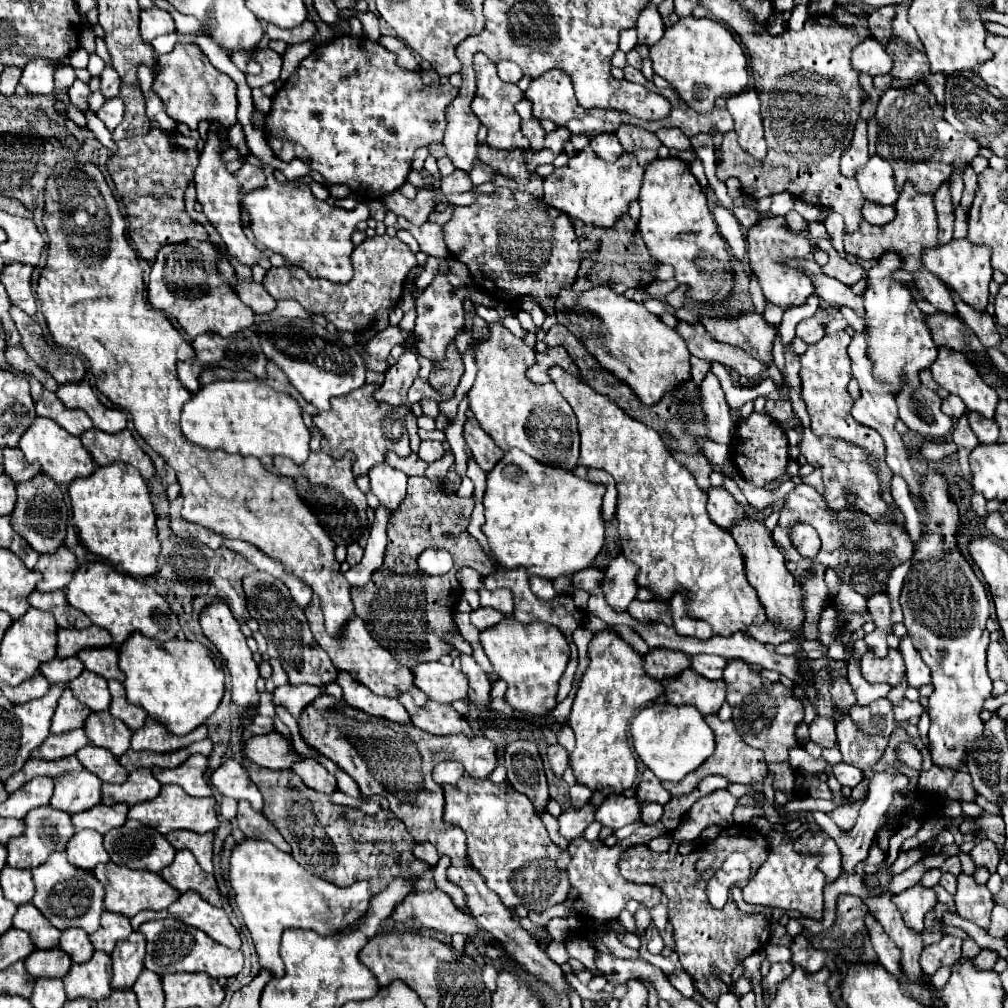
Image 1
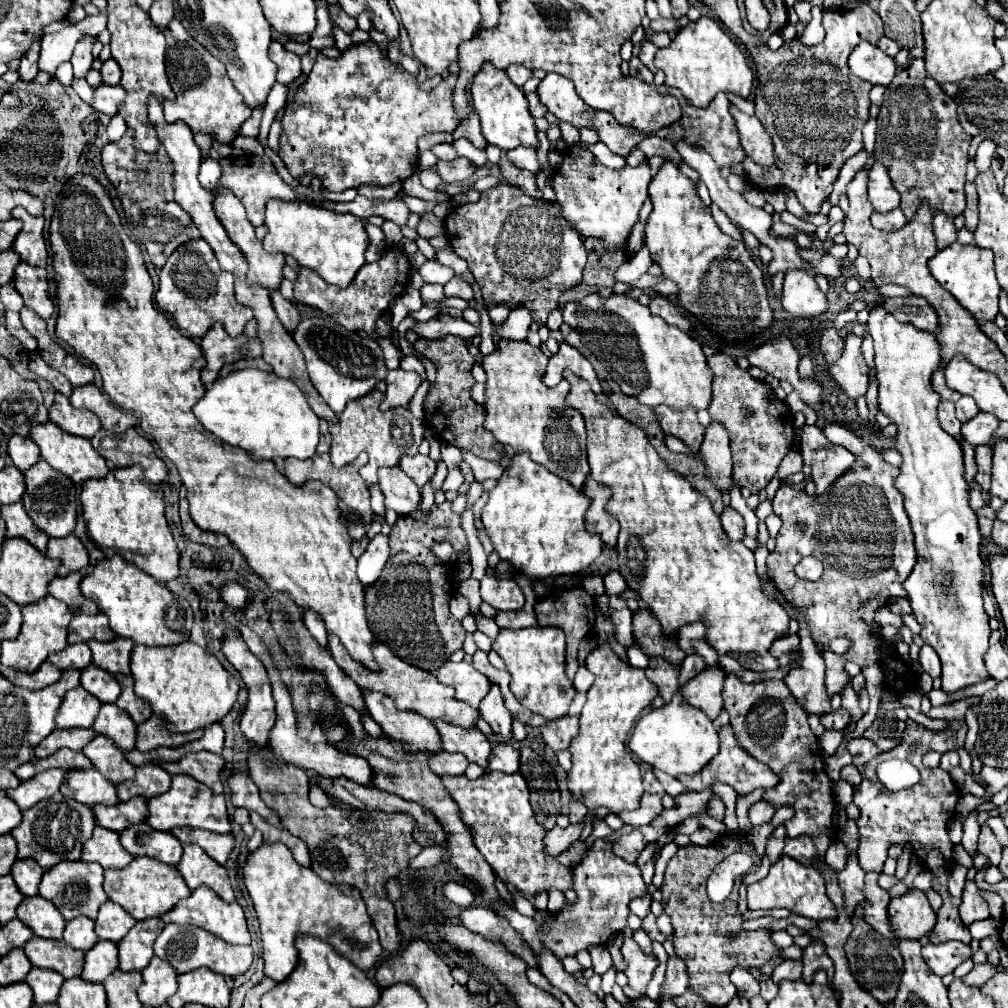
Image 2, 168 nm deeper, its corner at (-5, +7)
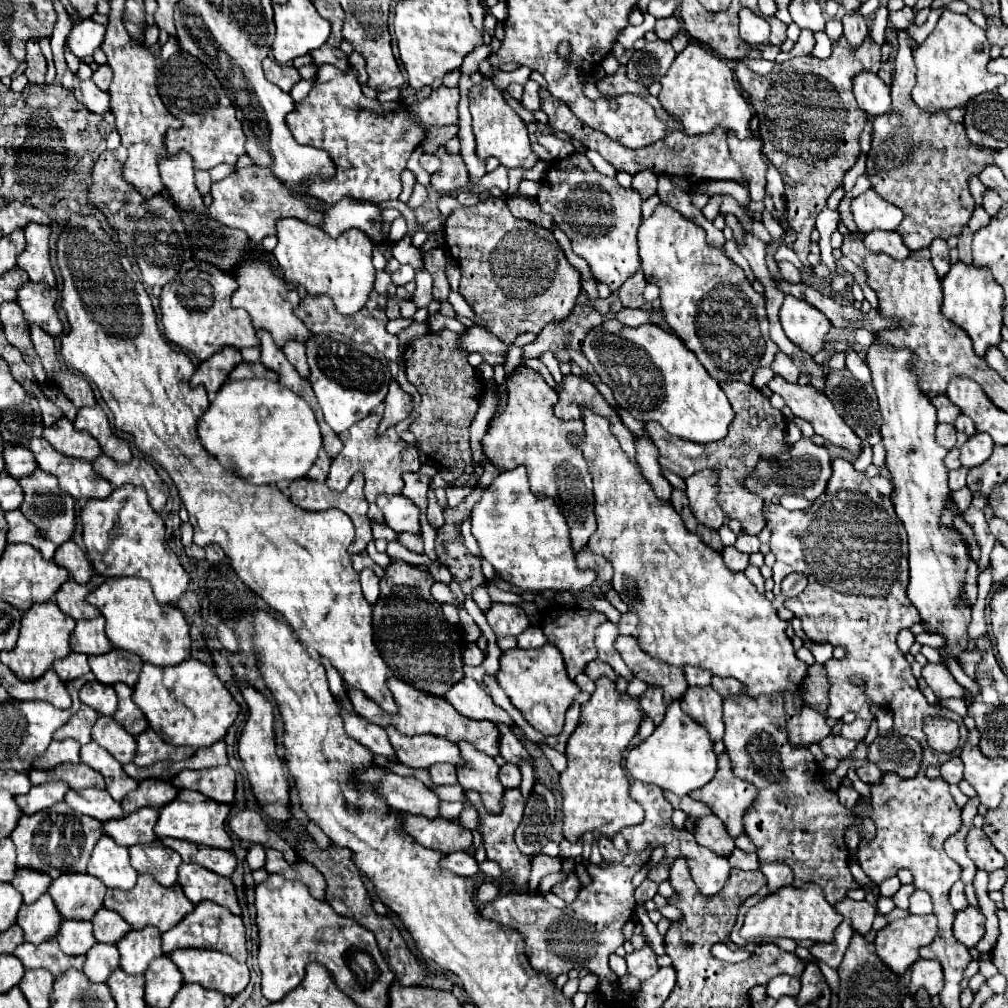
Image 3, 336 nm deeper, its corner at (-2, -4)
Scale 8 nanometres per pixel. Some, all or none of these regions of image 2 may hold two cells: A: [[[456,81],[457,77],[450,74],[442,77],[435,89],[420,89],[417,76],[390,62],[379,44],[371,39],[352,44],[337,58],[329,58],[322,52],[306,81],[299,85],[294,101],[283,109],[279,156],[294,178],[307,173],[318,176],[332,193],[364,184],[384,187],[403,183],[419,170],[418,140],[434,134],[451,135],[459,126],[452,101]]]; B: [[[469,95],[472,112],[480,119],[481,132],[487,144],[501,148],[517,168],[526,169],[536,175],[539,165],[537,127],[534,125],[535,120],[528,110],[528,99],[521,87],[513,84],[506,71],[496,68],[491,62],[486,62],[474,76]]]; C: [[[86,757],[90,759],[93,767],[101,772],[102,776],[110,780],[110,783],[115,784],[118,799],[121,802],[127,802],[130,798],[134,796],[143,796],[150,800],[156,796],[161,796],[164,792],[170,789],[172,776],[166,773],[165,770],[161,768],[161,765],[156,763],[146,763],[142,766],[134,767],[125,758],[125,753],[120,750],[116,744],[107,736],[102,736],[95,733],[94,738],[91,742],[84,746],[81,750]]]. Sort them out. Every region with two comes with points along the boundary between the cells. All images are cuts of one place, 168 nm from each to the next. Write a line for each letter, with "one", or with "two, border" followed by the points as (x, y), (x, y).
A: one
B: two, border (537, 147), (520, 145), (504, 153)
C: two, border (136, 767), (131, 779), (115, 784)

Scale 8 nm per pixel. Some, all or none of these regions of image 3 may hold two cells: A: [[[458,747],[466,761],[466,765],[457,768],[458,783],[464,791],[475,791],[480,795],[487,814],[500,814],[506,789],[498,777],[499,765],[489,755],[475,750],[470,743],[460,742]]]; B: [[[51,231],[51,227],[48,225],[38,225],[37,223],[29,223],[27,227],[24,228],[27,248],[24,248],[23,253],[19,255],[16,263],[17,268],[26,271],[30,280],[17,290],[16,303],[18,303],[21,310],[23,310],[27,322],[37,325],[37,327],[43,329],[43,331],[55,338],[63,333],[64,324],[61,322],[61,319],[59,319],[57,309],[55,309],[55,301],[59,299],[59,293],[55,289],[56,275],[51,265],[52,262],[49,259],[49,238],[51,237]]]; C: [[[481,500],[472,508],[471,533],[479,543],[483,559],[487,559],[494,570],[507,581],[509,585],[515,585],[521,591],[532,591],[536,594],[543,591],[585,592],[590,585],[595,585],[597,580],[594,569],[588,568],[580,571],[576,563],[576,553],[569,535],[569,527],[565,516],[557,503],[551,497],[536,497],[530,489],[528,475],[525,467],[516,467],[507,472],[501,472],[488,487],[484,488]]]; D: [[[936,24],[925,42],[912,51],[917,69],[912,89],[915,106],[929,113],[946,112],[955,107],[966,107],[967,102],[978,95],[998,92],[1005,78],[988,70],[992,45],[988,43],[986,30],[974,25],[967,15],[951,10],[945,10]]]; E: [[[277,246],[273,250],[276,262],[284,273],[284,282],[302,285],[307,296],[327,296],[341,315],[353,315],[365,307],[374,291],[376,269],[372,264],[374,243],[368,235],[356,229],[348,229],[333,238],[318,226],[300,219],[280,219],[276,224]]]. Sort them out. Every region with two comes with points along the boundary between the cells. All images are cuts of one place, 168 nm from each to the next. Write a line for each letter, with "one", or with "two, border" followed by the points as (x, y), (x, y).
A: one
B: two, border (30, 279), (32, 282), (44, 282), (54, 288)
C: one
D: one
E: one

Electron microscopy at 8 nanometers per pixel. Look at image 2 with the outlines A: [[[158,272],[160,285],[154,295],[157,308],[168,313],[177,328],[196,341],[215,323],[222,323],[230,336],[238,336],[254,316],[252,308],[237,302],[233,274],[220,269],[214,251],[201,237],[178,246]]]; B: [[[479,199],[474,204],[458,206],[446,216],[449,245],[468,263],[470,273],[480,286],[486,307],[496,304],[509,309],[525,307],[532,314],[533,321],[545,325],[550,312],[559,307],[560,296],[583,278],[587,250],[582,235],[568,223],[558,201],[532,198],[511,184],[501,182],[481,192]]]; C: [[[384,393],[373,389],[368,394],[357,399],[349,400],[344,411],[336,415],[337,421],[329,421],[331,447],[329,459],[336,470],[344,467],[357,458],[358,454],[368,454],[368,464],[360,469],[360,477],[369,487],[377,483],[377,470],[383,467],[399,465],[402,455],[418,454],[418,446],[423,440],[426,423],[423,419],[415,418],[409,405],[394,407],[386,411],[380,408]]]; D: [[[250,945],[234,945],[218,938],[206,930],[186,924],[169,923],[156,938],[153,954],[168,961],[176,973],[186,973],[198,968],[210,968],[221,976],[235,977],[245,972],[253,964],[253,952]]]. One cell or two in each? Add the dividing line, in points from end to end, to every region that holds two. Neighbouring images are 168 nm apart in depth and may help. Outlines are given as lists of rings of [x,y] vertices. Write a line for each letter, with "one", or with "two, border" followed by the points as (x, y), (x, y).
A: one
B: one
C: one
D: one

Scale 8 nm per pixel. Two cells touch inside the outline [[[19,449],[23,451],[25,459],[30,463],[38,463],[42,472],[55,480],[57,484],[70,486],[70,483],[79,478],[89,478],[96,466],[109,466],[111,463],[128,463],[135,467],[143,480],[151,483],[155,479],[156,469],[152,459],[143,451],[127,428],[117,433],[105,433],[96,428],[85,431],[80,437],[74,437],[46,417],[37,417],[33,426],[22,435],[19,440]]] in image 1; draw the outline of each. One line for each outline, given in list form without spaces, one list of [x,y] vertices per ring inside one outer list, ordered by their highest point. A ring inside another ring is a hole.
[[[37,417],[33,426],[22,435],[18,446],[23,451],[26,460],[30,463],[38,463],[42,472],[60,486],[70,486],[75,479],[89,478],[96,468],[91,455],[82,446],[81,438],[70,435],[63,427],[46,417]]]
[[[92,428],[80,435],[80,438],[95,466],[104,467],[115,462],[128,463],[137,469],[146,482],[151,483],[151,478],[155,479],[156,469],[152,459],[127,428],[113,434]]]

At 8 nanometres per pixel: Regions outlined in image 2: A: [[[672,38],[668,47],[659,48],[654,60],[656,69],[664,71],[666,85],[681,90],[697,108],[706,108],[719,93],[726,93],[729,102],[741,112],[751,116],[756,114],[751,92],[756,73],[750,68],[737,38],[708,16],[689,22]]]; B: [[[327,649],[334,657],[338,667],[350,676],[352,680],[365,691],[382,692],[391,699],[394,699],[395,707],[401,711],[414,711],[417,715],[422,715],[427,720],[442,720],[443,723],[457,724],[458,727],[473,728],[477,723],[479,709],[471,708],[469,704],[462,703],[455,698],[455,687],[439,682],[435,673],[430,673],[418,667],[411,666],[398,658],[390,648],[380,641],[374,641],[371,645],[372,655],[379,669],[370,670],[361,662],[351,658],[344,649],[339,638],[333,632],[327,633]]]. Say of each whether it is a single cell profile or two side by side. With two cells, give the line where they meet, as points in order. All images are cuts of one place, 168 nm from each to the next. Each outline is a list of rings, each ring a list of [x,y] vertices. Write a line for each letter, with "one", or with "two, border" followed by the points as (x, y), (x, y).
A: two, border (726, 93), (731, 91), (743, 98), (751, 98)
B: one

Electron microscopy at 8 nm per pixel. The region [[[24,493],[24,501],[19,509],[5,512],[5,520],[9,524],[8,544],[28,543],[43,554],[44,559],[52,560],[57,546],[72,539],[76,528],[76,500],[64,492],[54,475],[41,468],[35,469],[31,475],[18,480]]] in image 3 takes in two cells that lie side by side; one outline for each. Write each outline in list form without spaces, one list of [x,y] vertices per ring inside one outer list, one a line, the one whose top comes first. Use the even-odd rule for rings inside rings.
[[[41,468],[35,469],[31,475],[18,481],[24,493],[24,501],[19,507],[24,518],[36,526],[40,535],[55,543],[55,546],[62,546],[62,543],[70,541],[76,528],[76,500],[60,488],[54,475],[46,473]]]
[[[20,509],[5,512],[5,520],[9,524],[7,534],[8,544],[28,543],[32,547],[36,547],[43,554],[44,559],[52,560],[57,546],[43,535],[36,526],[28,522],[24,518],[23,512]]]

